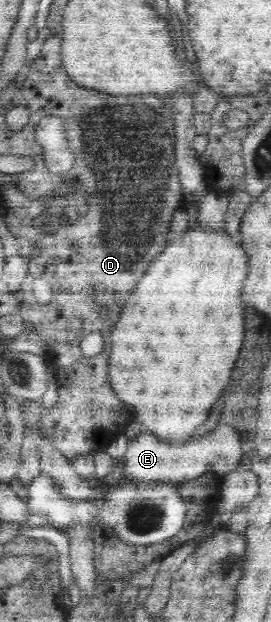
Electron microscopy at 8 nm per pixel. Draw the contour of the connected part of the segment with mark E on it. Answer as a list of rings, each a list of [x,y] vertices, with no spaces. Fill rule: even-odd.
[[[220,425],[212,433],[203,437],[194,437],[184,445],[166,443],[156,438],[154,434],[143,430],[136,439],[128,442],[121,466],[124,467],[126,478],[134,482],[158,480],[159,482],[182,483],[196,479],[207,472],[214,472],[223,477],[240,471],[240,461],[244,453],[240,445],[242,445],[240,435],[230,425]]]

